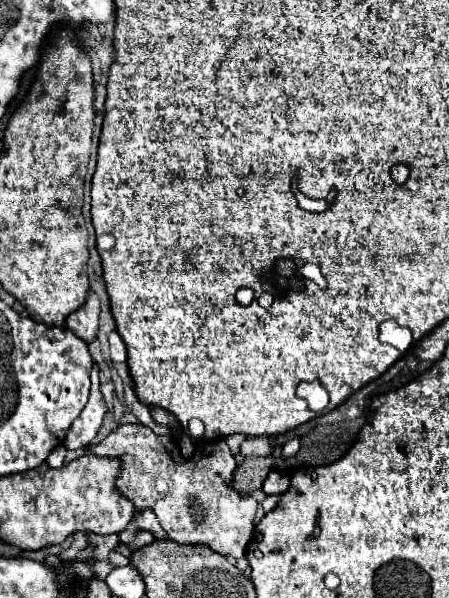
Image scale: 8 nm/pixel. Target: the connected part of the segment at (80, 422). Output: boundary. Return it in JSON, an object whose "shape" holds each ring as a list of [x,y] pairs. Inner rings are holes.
{"shape":[[[93,364],[89,404],[85,406],[85,412],[81,412],[81,416],[71,424],[67,438],[65,438],[65,448],[77,450],[77,448],[91,444],[93,438],[97,436],[97,432],[101,430],[105,414],[107,414],[107,402],[105,402],[103,394],[99,392],[99,368],[97,368],[97,364]]]}

